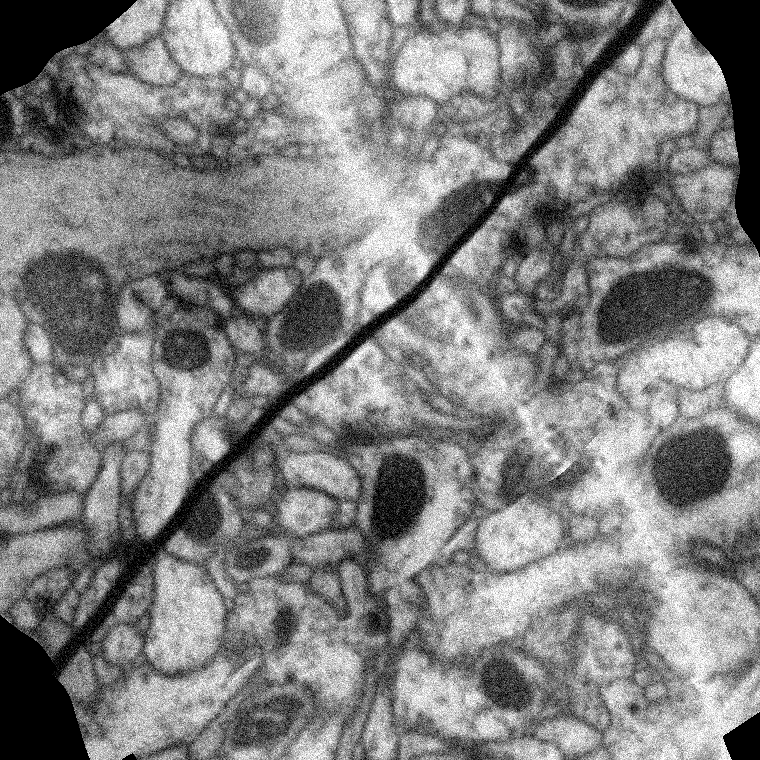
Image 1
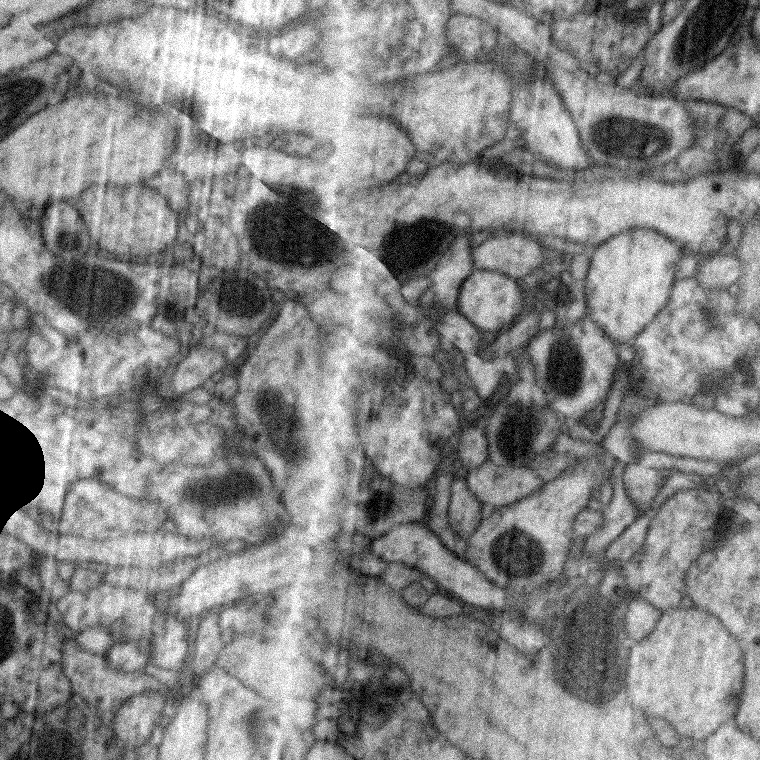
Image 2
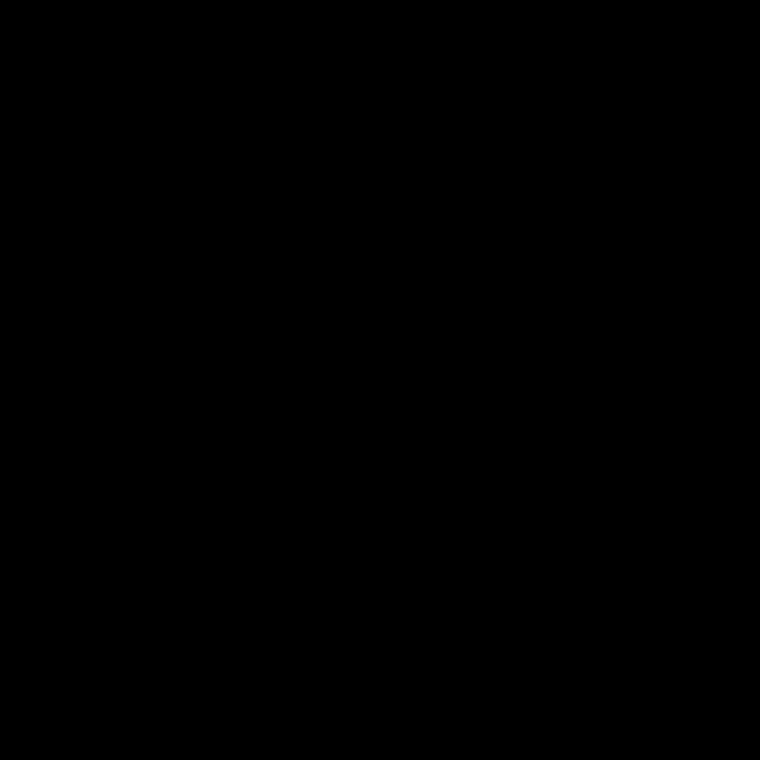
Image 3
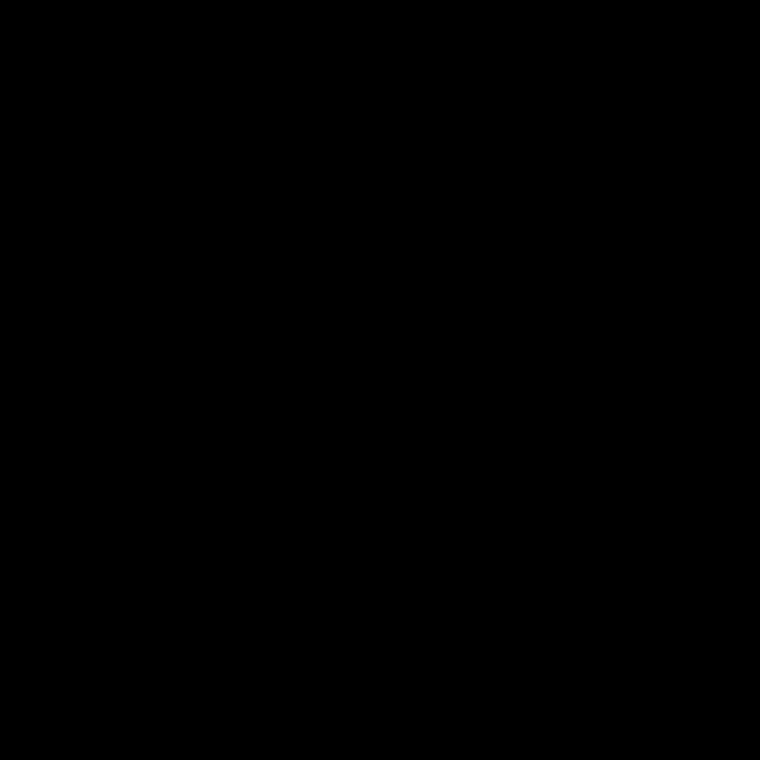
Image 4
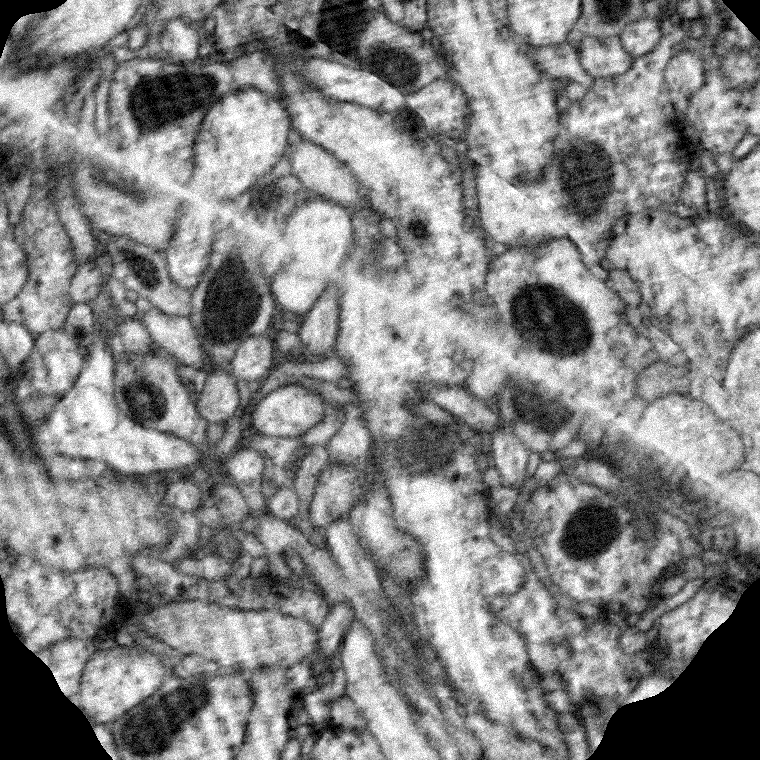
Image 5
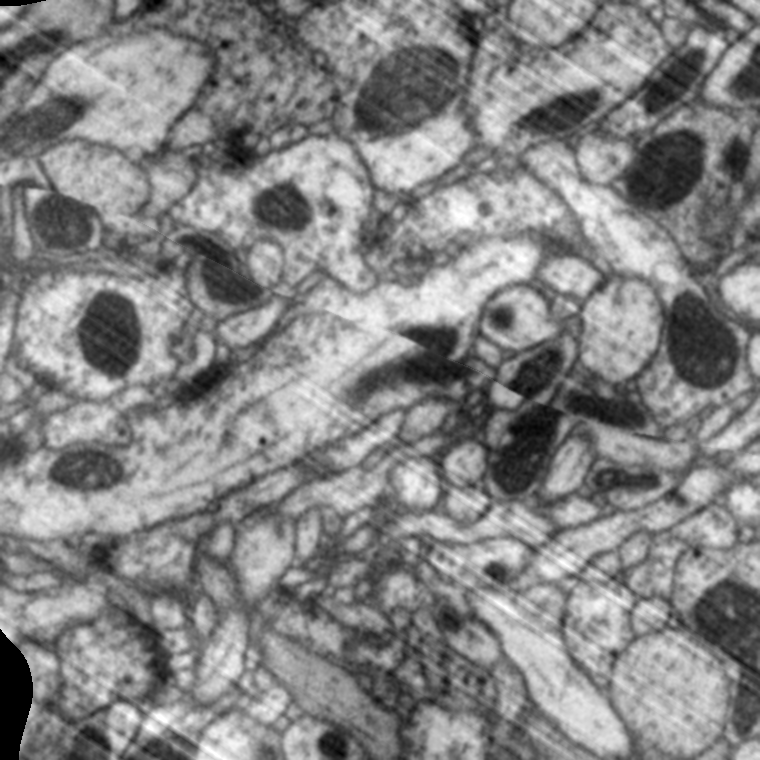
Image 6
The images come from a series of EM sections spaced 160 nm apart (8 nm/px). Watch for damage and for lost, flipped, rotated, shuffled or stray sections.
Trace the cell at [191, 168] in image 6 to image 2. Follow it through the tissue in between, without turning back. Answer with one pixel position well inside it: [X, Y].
[172, 187]

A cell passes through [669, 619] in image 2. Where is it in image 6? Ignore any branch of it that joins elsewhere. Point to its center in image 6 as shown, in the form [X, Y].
[665, 686]

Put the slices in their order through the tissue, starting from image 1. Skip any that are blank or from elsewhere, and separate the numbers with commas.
1, 2, 5, 6

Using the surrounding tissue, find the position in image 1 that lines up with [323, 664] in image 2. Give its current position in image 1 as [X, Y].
[280, 136]

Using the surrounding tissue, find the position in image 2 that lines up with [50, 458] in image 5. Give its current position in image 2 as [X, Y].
[539, 667]

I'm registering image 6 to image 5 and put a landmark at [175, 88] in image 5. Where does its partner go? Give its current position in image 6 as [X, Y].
[705, 325]

